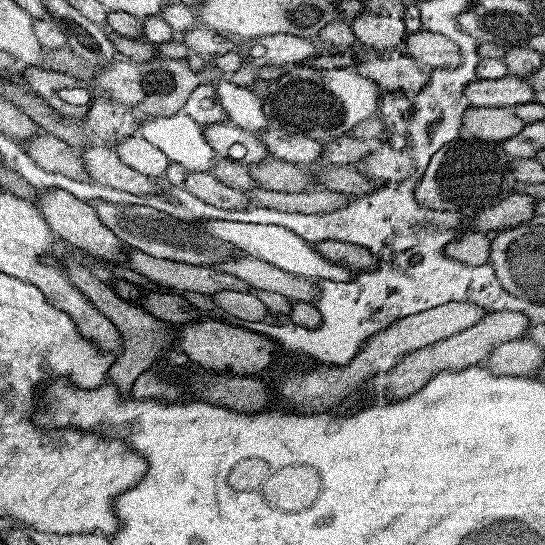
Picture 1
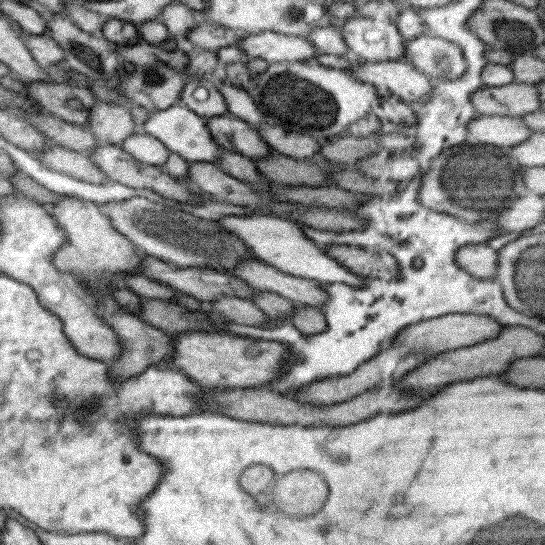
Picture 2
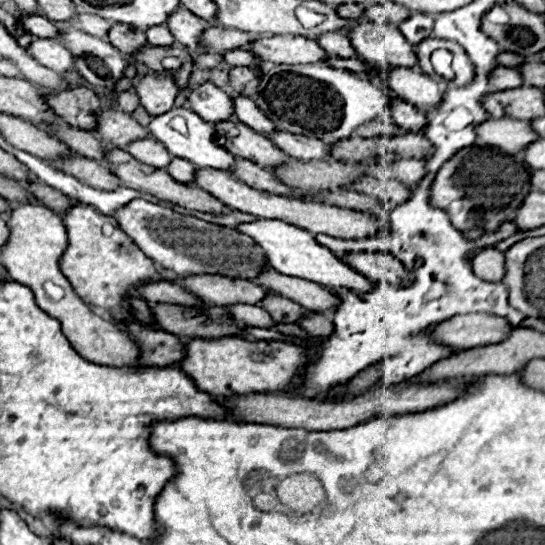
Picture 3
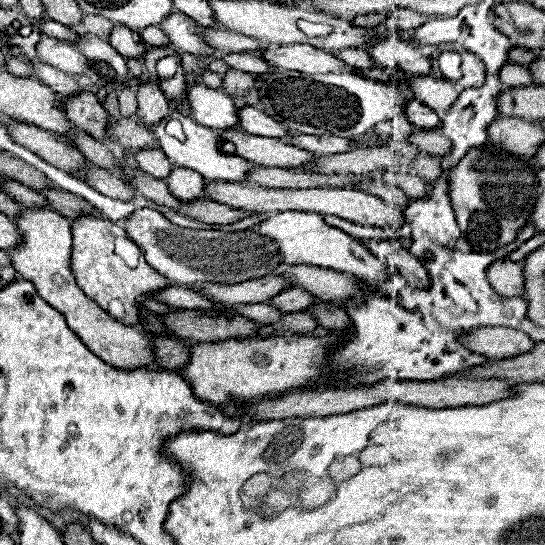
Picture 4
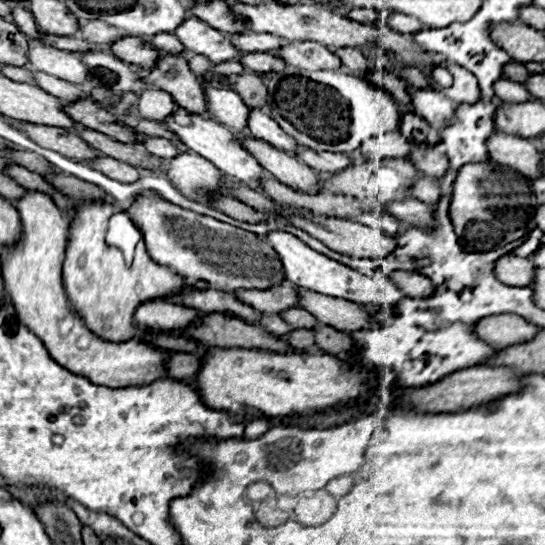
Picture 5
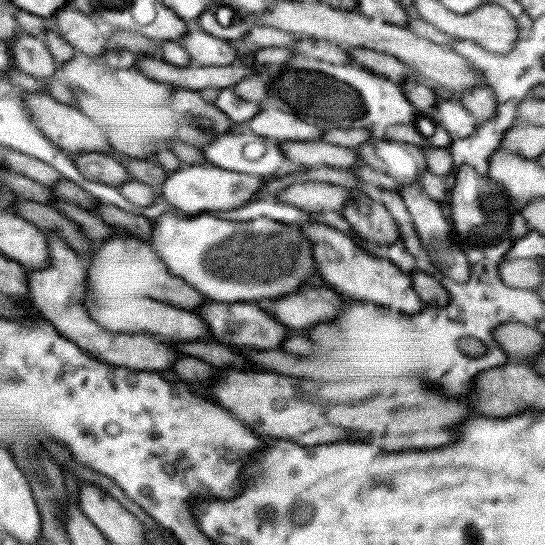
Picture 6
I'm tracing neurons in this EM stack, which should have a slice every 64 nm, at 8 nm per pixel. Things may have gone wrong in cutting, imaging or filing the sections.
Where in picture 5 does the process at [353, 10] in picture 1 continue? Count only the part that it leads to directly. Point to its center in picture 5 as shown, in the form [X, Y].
[359, 15]

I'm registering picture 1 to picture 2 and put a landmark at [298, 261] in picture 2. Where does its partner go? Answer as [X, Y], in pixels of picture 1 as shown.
[305, 265]

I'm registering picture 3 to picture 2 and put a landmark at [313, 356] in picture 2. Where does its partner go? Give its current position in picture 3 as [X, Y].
[313, 356]

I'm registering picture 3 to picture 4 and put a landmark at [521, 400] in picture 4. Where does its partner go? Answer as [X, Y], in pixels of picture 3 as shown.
[504, 397]

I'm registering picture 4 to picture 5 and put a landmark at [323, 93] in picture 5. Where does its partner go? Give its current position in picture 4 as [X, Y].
[333, 92]

